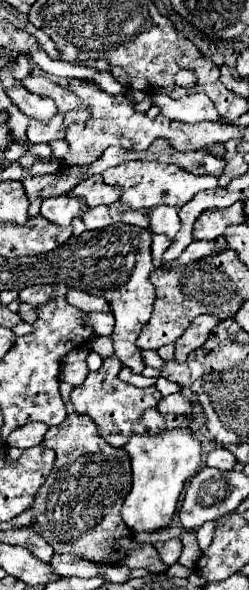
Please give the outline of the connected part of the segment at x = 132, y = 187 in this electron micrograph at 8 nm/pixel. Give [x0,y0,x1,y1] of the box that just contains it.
[103,162,219,210]

